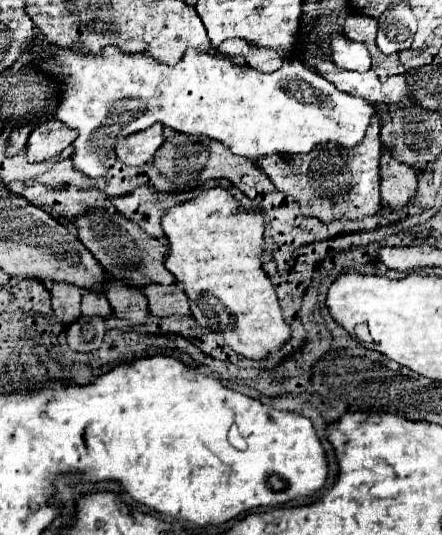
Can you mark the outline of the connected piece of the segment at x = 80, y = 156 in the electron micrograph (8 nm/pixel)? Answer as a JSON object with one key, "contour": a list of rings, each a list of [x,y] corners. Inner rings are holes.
{"contour":[[[37,34],[33,64],[63,82],[55,116],[69,128],[77,130],[77,138],[71,144],[71,162],[75,170],[93,180],[99,180],[107,174],[103,160],[107,158],[107,152],[117,146],[117,142],[143,128],[149,128],[153,122],[183,134],[207,136],[211,140],[223,142],[237,156],[261,158],[267,154],[309,154],[315,146],[329,142],[351,150],[363,140],[371,118],[379,114],[377,104],[365,102],[363,98],[347,92],[339,92],[331,82],[317,72],[307,70],[299,60],[287,60],[277,72],[261,74],[253,68],[239,68],[223,54],[199,54],[197,50],[189,48],[183,60],[169,68],[161,62],[155,62],[147,54],[119,54],[119,50],[113,46],[107,46],[103,54],[97,56],[81,54],[69,48],[57,48],[49,44],[43,34]]]}

